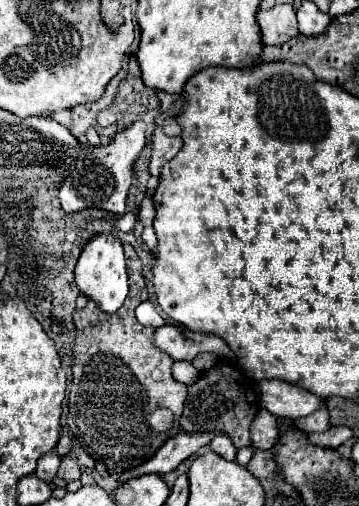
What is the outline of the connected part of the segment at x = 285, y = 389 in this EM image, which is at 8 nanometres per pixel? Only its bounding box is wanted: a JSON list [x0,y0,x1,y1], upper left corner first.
[258,379,324,417]

